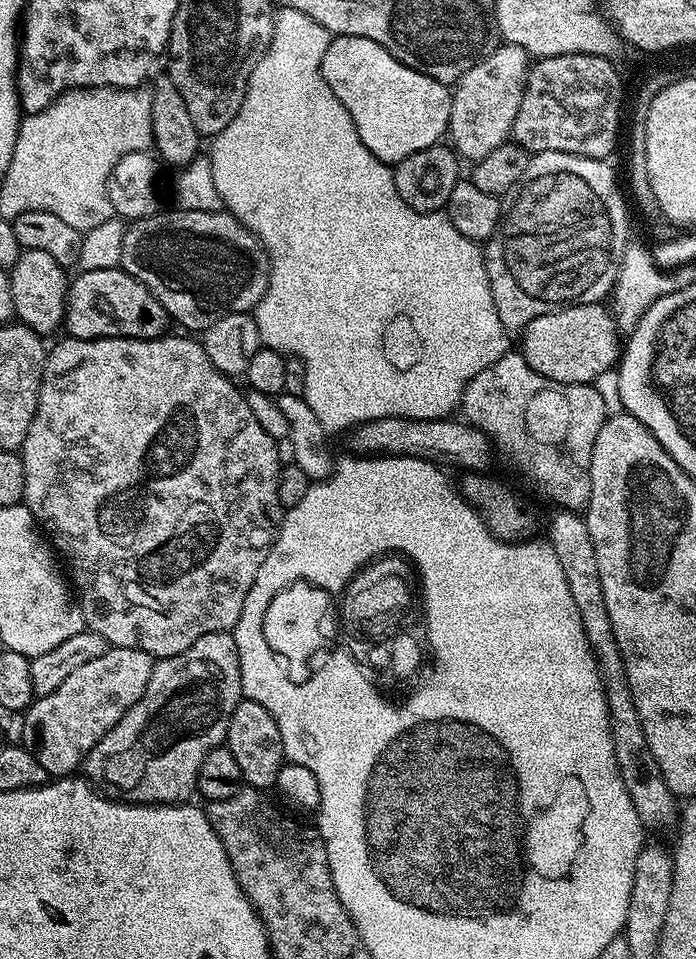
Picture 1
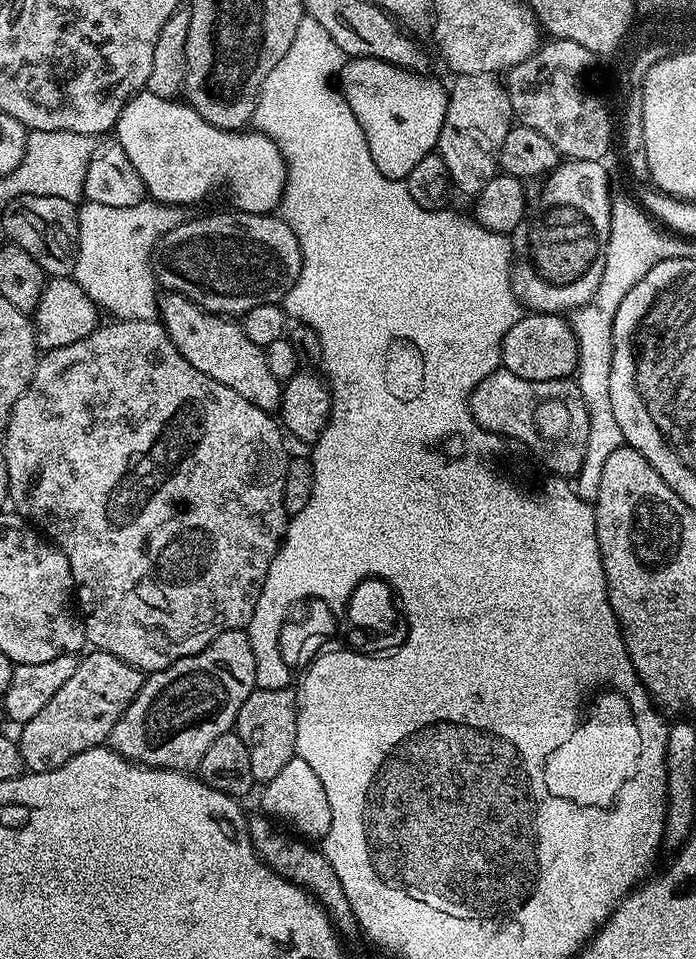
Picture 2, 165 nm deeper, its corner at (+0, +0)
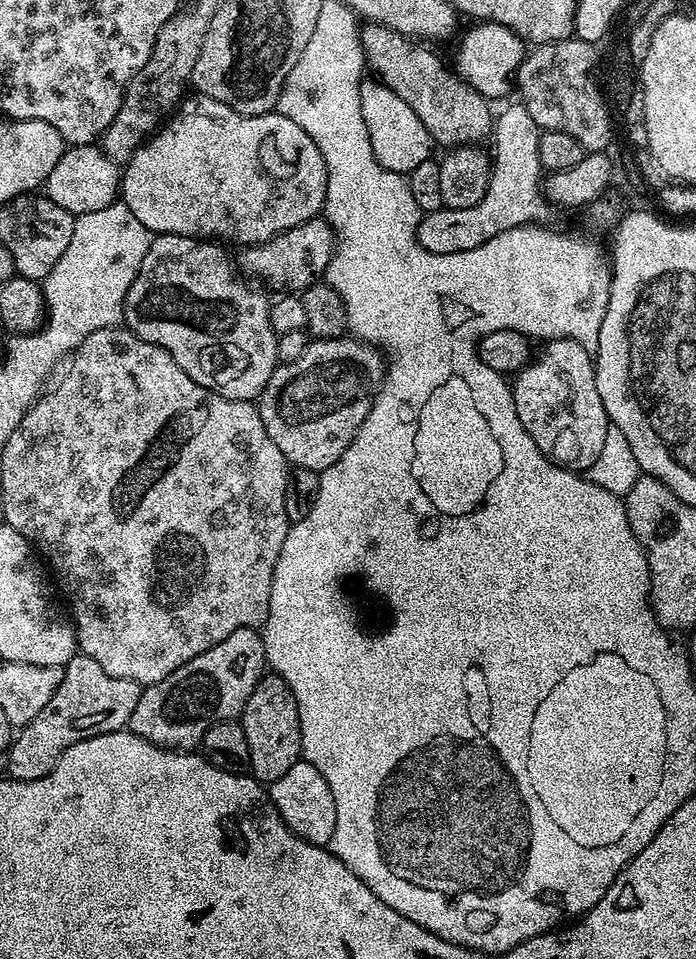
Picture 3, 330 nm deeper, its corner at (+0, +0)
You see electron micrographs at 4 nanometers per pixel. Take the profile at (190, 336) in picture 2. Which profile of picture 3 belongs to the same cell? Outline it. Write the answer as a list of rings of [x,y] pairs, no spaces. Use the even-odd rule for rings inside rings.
[[[178,234],[153,235],[150,250],[146,250],[146,258],[142,258],[140,272],[134,278],[134,282],[128,287],[128,292],[124,295],[122,324],[123,327],[128,328],[134,334],[138,334],[138,338],[142,338],[154,346],[162,346],[172,355],[174,362],[178,362],[178,366],[182,366],[182,370],[186,370],[186,374],[190,374],[190,378],[194,378],[194,382],[198,382],[202,386],[206,386],[231,400],[255,401],[259,397],[260,391],[266,386],[266,382],[270,382],[270,378],[278,366],[276,359],[277,335],[272,328],[272,319],[268,309],[270,300],[269,297],[264,297],[258,289],[251,288],[251,286],[256,286],[253,286],[247,279],[238,275],[238,268],[234,263],[233,257],[231,260],[220,248],[223,247],[219,243],[211,240],[200,240],[196,236],[179,236]]]

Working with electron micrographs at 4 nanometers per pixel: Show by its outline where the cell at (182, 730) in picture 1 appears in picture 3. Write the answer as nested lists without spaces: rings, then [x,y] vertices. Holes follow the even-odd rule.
[[[239,628],[230,634],[230,638],[222,638],[218,646],[210,646],[198,658],[186,662],[186,666],[178,666],[174,674],[162,678],[162,682],[147,685],[138,698],[138,706],[134,706],[134,714],[130,718],[127,731],[143,740],[158,745],[159,748],[173,750],[192,750],[203,741],[206,730],[219,720],[234,720],[243,713],[250,694],[258,686],[261,676],[265,675],[264,637],[255,628]]]

